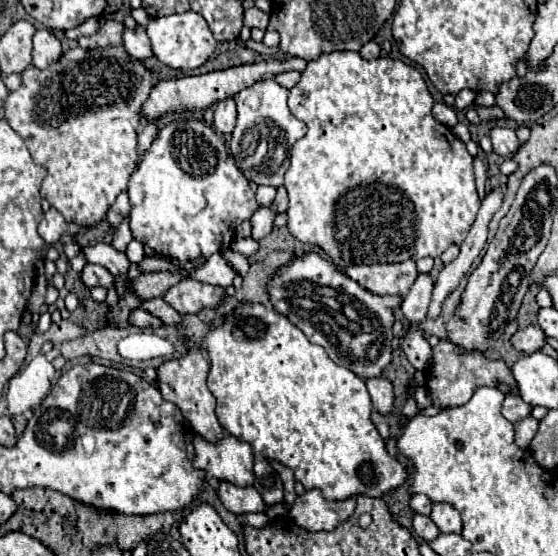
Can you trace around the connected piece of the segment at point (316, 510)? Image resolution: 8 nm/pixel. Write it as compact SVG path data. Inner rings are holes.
M308 490L306 494L298 496L290 516L294 522L308 532L320 530L334 530L340 522L348 520L354 514L356 498L348 498L342 502L328 502L322 498L320 490Z

